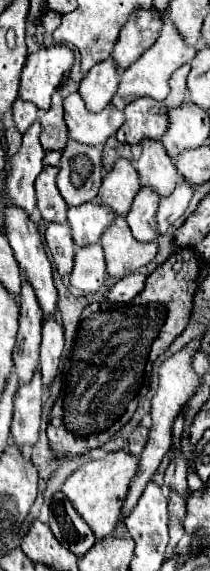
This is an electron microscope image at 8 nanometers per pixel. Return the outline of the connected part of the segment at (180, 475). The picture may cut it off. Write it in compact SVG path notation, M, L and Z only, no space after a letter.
M175 451L175 461L171 461L169 463L169 467L167 467L167 471L165 471L165 485L173 491L177 491L179 495L183 495L185 499L189 499L189 495L191 495L191 489L189 489L189 485L187 485L187 459L179 453L179 451Z

